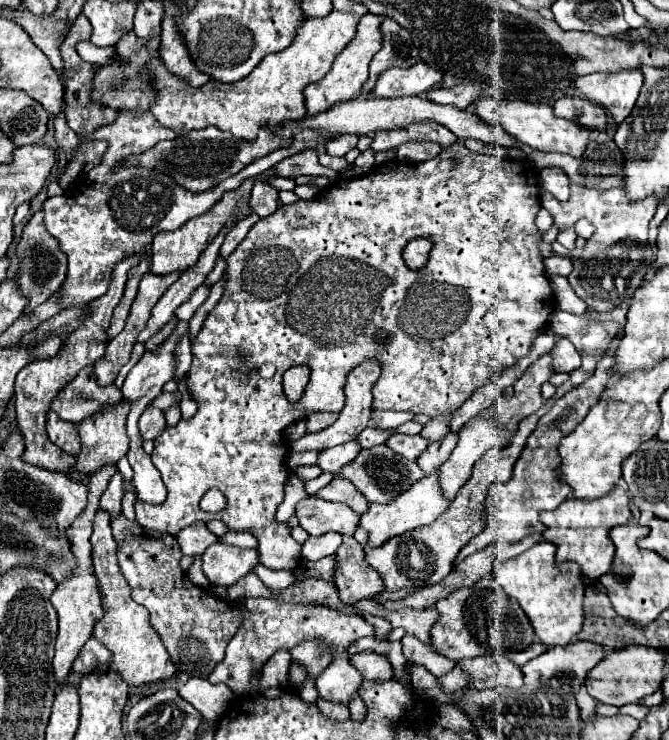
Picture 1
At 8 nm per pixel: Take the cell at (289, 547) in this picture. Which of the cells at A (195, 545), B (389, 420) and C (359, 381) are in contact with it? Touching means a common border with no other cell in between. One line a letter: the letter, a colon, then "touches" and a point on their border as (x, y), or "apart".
A: touches (189, 525)
B: touches (394, 410)
C: touches (371, 387)

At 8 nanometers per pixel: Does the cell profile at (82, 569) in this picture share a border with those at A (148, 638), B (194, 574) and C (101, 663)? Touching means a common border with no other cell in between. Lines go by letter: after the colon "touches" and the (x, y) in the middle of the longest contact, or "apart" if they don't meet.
A: touches (95, 574)
B: apart
C: touches (79, 652)

